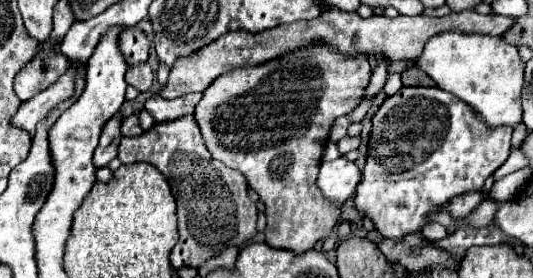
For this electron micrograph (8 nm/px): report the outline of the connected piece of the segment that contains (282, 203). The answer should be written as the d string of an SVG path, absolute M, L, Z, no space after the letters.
M326 43L304 45L296 51L288 51L276 59L270 59L254 67L238 67L222 73L204 93L194 109L194 119L202 131L204 145L210 155L230 169L240 171L250 189L254 189L260 201L266 205L268 227L264 231L266 243L278 249L290 249L294 253L310 251L316 241L326 239L338 223L340 207L322 201L314 181L318 177L322 151L328 139L330 125L336 117L348 115L356 109L360 95L370 81L370 63L366 55L348 57L336 47Z

